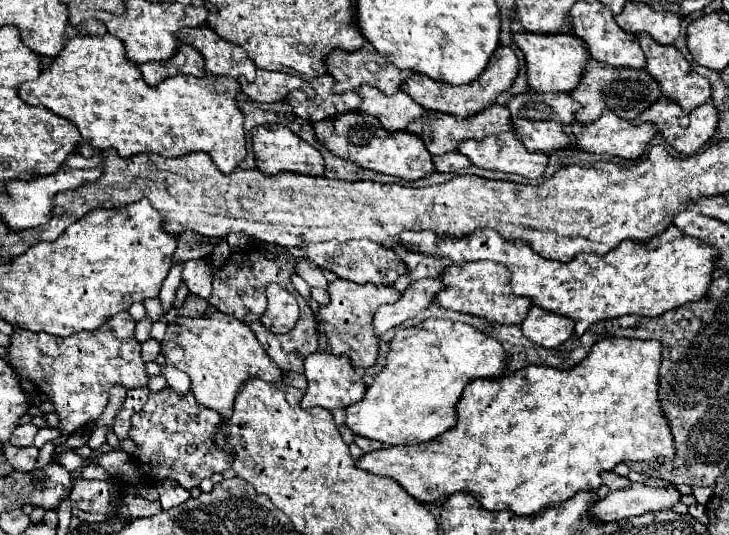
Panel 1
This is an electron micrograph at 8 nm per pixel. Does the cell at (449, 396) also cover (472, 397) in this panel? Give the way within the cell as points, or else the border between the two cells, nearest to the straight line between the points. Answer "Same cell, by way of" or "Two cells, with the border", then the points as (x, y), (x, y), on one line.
Two cells, with the border (440, 435), (457, 425), (458, 401), (462, 398), (464, 389), (472, 381), (476, 379), (499, 379), (505, 375)

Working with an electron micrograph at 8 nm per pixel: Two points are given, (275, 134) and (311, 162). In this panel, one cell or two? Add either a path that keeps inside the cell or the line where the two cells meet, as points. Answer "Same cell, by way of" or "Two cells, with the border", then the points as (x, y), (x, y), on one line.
Same cell, by way of (295, 146), (299, 153), (310, 151)

